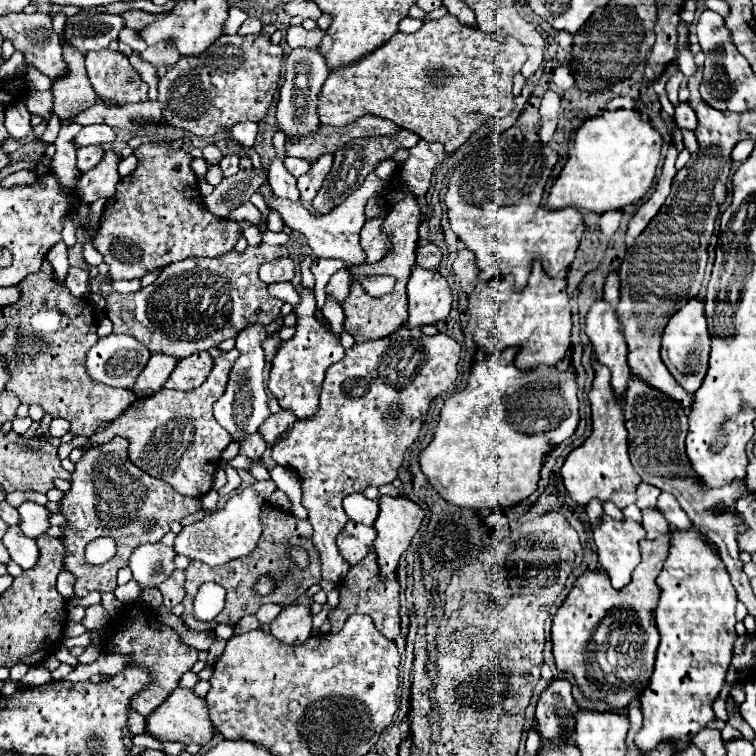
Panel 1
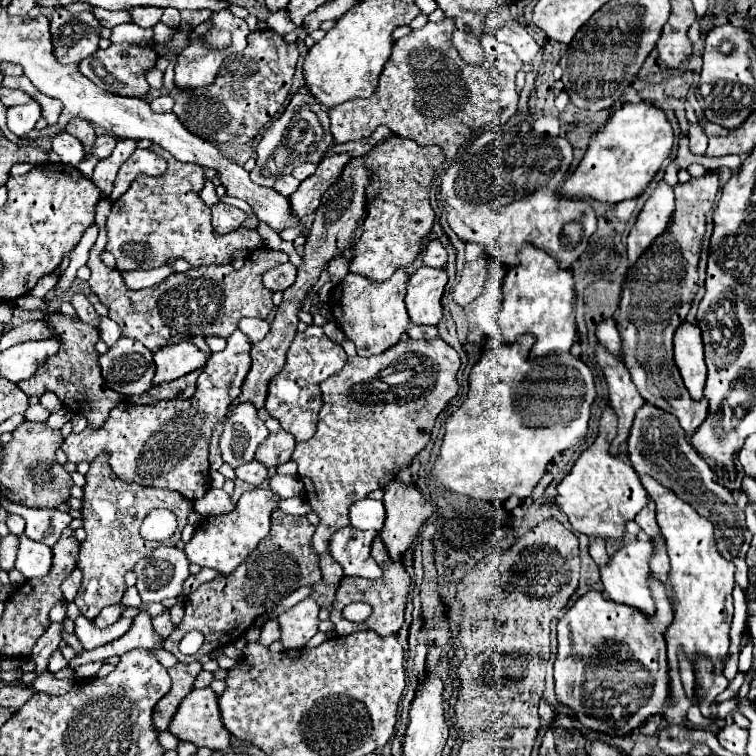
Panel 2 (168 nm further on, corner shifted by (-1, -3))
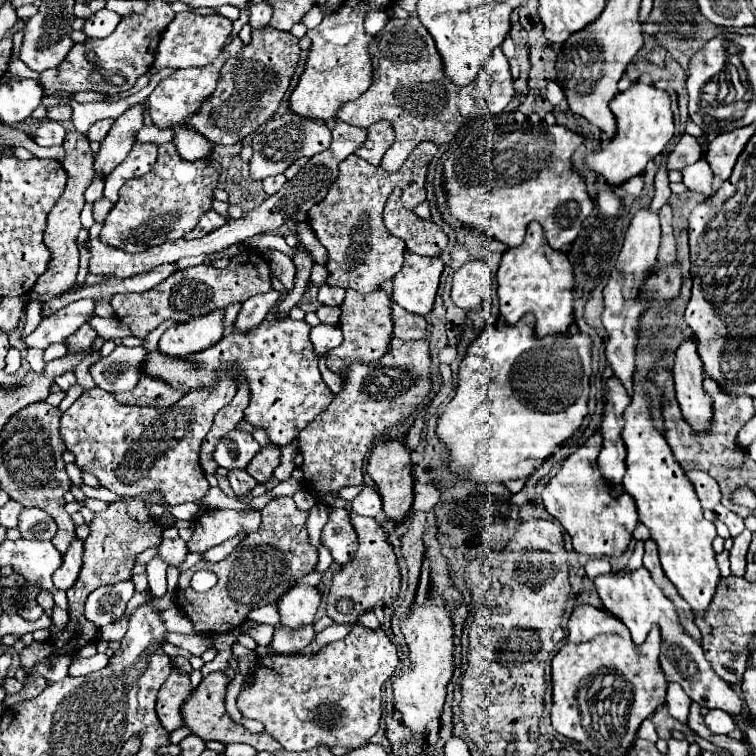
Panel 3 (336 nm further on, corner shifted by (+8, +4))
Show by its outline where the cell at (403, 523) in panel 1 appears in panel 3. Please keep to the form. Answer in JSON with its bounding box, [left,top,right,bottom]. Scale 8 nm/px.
[367,440,413,524]

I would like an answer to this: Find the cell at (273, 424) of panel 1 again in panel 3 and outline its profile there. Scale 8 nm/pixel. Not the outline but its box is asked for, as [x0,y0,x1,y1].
[247,442,281,482]

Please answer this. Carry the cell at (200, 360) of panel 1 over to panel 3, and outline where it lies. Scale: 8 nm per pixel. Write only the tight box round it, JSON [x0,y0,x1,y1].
[115,376,183,408]

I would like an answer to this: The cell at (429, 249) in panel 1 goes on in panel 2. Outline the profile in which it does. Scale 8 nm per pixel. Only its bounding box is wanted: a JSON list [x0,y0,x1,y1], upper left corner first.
[422,239,448,267]

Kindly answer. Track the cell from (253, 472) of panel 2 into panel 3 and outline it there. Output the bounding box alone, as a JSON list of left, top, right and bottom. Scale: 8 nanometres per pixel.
[227,468,257,496]

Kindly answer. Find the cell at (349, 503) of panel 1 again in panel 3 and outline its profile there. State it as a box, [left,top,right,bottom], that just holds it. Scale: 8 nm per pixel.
[351,486,381,518]

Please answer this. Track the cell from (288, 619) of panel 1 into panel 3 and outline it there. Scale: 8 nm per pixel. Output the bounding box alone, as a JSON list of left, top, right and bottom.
[277,584,321,630]

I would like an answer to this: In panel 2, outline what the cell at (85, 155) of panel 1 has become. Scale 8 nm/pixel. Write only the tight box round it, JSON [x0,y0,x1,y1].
[92,133,118,159]

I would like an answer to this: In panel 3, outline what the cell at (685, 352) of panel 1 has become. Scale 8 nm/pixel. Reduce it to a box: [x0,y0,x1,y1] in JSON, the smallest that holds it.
[673,338,711,432]

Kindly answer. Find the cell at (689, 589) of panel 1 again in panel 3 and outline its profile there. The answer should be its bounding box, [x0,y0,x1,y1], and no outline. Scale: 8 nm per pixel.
[621,388,721,618]

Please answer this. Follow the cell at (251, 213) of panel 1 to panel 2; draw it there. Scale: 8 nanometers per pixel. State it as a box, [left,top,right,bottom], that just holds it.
[212,203,246,235]

